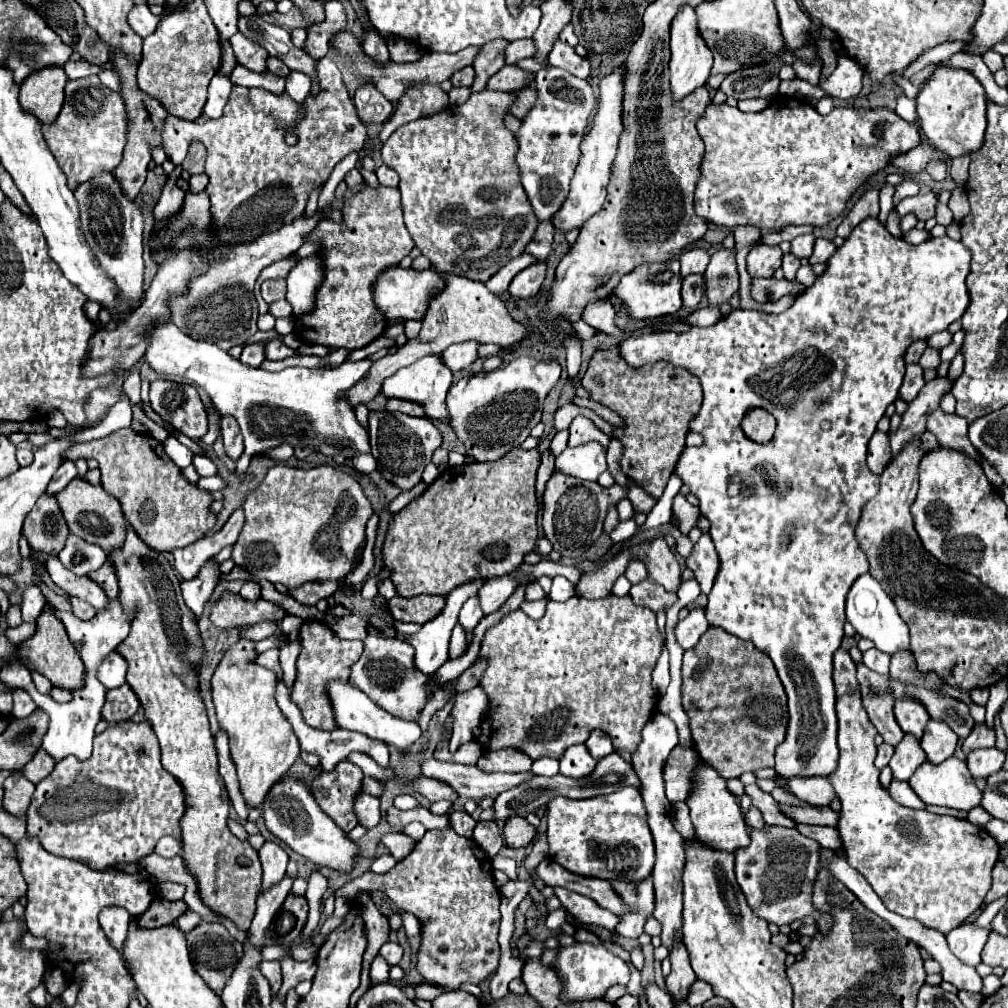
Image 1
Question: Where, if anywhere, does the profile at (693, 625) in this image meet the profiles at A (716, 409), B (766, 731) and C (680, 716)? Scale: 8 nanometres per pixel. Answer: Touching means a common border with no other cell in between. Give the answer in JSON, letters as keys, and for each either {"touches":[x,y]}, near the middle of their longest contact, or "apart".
{"A":{"touches":[706,617]},"B":{"touches":[698,639]},"C":{"touches":[675,638]}}

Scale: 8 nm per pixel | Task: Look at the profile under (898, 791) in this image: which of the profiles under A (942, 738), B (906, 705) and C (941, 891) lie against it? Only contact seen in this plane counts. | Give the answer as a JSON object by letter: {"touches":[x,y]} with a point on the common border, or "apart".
{"A":"apart","B":"apart","C":{"touches":[902,804]}}

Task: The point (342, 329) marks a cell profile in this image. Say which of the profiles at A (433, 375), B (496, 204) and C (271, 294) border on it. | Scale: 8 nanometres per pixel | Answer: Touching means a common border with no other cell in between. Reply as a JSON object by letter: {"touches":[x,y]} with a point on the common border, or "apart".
{"A":"apart","B":{"touches":[403,217]},"C":"apart"}

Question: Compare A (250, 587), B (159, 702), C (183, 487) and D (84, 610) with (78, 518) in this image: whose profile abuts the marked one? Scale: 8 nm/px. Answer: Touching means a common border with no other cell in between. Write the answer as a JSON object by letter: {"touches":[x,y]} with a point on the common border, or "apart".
{"A":"apart","B":{"touches":[123,540]},"C":{"touches":[116,500]},"D":"apart"}

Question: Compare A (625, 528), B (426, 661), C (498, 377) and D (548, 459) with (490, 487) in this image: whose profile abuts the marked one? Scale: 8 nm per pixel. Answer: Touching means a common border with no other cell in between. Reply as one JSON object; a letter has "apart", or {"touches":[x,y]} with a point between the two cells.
{"A":"apart","B":{"touches":[462,583]},"C":{"touches":[499,458]},"D":{"touches":[535,481]}}

